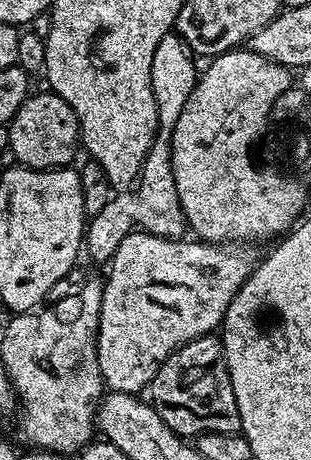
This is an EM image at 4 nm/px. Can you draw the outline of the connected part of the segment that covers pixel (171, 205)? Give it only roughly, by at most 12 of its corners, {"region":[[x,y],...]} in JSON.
{"region":[[176,32],[151,60],[157,132],[133,192],[90,217],[86,255],[108,263],[134,228],[182,239],[173,134],[199,75]]}

